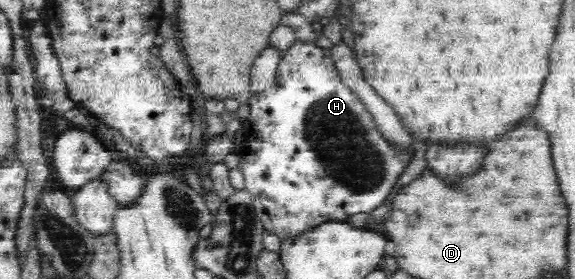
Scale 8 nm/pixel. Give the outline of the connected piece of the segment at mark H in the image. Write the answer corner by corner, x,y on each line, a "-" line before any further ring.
282,24
273,29
269,45
281,57
277,82
249,99
251,110
244,144
237,150
240,154
237,168
244,174
245,191
251,196
265,230
282,238
380,207
413,160
412,146
397,145
384,136
365,101
340,81
331,50
318,47
315,42
297,40
291,27

